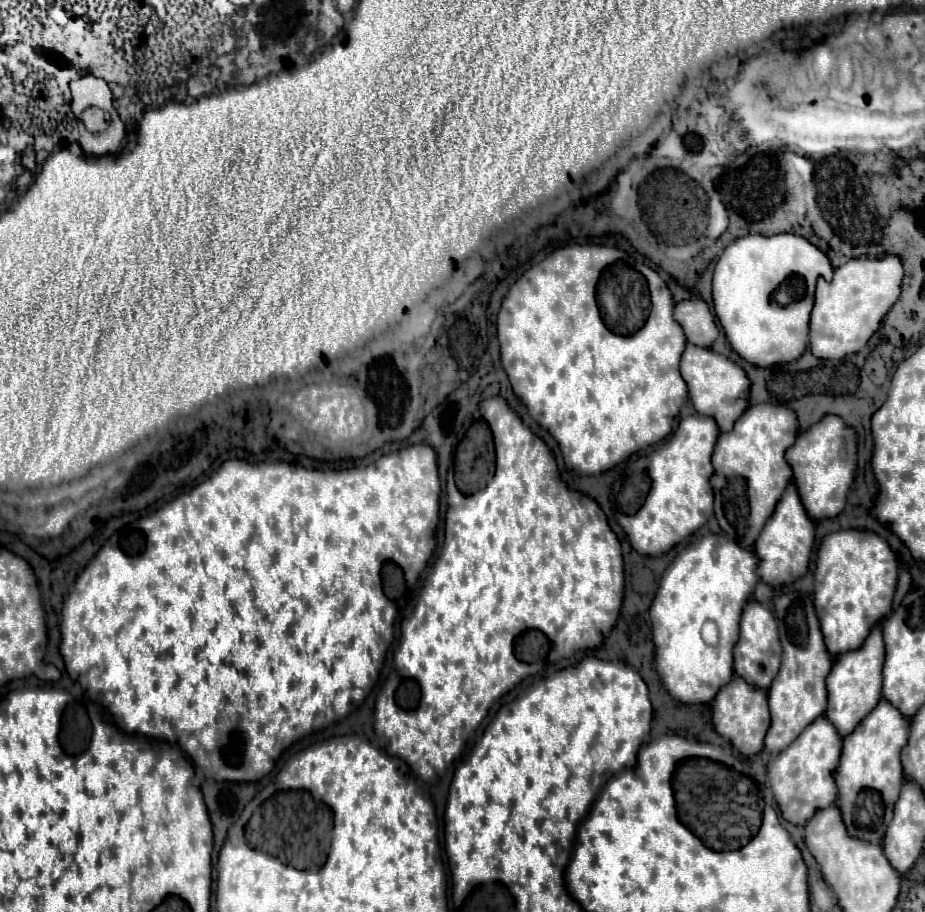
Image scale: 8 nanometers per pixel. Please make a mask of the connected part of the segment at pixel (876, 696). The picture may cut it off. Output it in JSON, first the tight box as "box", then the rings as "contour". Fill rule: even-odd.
{"box":[825,625,885,737],"contour":[[[877,625],[861,649],[849,651],[835,659],[831,673],[827,675],[827,691],[829,691],[829,705],[825,711],[825,719],[833,723],[841,737],[847,737],[855,731],[859,721],[871,713],[871,709],[881,699],[881,667],[885,659],[885,645],[881,637],[881,627]]]}

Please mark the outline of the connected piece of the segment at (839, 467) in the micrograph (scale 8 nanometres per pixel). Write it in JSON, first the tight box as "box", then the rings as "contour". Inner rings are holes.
{"box":[785,415,857,521],"contour":[[[827,415],[823,421],[815,423],[811,429],[801,433],[793,447],[787,449],[785,459],[793,469],[793,485],[799,491],[801,505],[813,521],[837,517],[847,499],[847,491],[853,483],[855,463],[857,463],[857,439],[855,433],[845,427],[841,417]]]}

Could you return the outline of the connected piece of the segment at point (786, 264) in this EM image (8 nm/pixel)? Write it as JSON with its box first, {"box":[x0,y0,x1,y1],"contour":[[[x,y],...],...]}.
{"box":[713,235,831,369],"contour":[[[747,235],[731,243],[713,275],[713,307],[731,349],[761,369],[797,361],[807,349],[809,313],[819,277],[831,281],[829,259],[799,235]]]}

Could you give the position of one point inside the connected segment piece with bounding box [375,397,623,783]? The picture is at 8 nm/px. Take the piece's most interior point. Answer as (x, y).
(525, 553)

